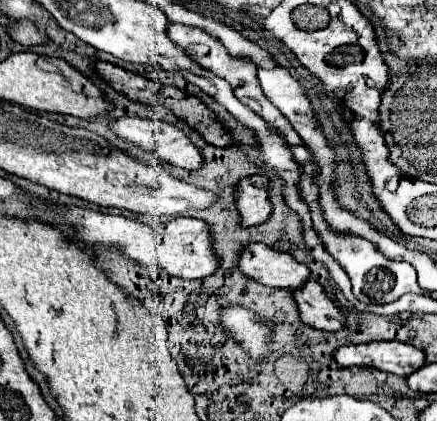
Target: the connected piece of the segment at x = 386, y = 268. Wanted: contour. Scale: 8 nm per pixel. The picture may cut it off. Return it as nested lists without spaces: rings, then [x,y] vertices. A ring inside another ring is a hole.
[[[311,207],[311,219],[313,219],[313,227],[319,233],[319,237],[323,239],[327,251],[347,271],[347,275],[353,283],[353,293],[359,301],[363,301],[363,303],[391,303],[405,293],[421,293],[413,265],[385,259],[385,255],[381,255],[381,251],[377,251],[377,247],[373,247],[373,243],[369,243],[367,239],[361,239],[359,235],[343,235],[343,233],[333,231],[321,213],[321,207]]]

